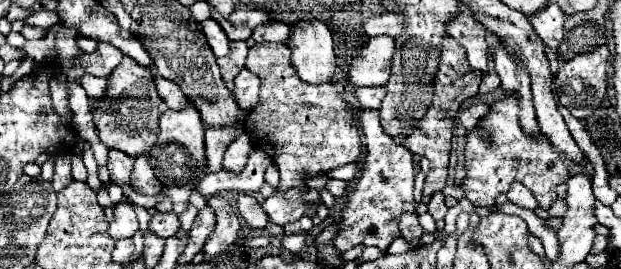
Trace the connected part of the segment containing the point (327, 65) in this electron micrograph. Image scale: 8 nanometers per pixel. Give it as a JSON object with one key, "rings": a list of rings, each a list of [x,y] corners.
{"rings":[[[300,21],[292,25],[288,39],[292,49],[292,65],[304,83],[330,83],[336,71],[336,51],[330,29],[318,21]]]}

